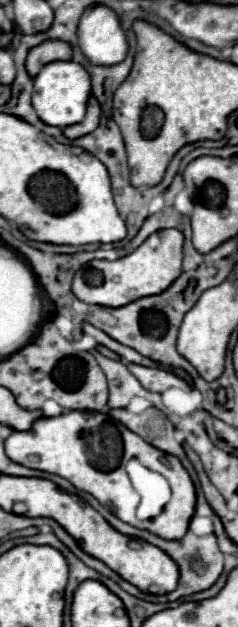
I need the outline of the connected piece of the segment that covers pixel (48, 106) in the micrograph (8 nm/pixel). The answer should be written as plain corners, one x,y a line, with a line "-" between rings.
73,60
69,62
51,62
41,68
41,72
35,76
35,88
33,88
33,98
31,104
37,112
37,116
57,128
67,128
71,124
77,124
85,116
87,100
91,96
91,80
85,72
85,68
79,68

